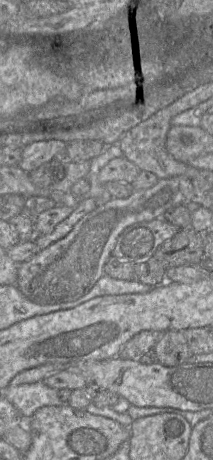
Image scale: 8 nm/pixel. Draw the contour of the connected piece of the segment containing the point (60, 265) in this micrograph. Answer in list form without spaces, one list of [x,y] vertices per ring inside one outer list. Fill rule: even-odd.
[[[185,176],[159,179],[151,188],[136,190],[124,199],[108,199],[102,206],[82,217],[73,229],[62,239],[40,250],[30,260],[19,264],[16,286],[32,302],[40,305],[72,302],[88,293],[96,282],[105,274],[104,267],[112,256],[120,234],[129,226],[162,218],[170,208],[191,202],[192,183]]]

